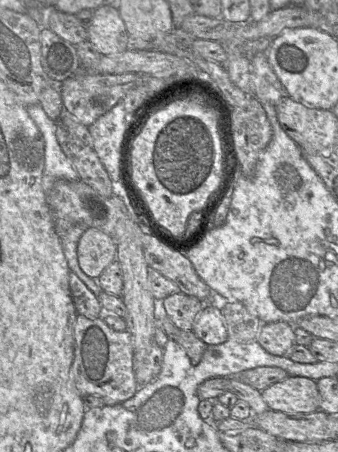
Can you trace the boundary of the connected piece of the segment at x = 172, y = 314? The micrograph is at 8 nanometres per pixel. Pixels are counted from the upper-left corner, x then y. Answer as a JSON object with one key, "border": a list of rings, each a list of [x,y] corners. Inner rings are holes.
{"border":[[[179,291],[159,302],[159,310],[180,330],[193,330],[194,322],[204,305],[196,297]]]}

